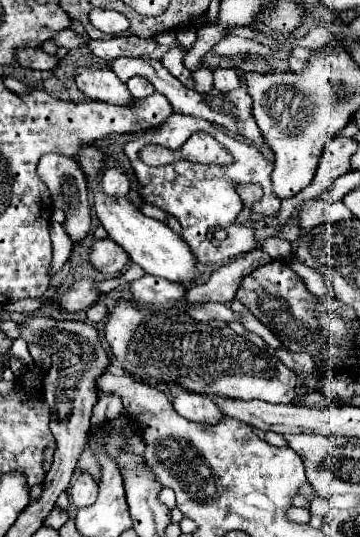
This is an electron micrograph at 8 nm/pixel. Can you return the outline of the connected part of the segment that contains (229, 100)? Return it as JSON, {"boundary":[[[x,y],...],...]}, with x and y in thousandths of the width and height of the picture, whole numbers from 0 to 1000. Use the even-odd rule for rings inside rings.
{"boundary":[[[325,106],[325,110],[308,117],[308,128],[314,128],[314,136],[331,143],[336,155],[353,155],[358,143],[403,140],[403,143],[425,155],[431,169],[453,173],[453,177],[469,184],[469,192],[475,192],[475,199],[481,199],[486,210],[558,218],[558,222],[575,222],[575,225],[586,225],[586,229],[597,229],[597,233],[614,233],[614,236],[631,240],[636,248],[669,251],[669,255],[692,259],[697,266],[708,266],[708,270],[714,270],[731,285],[742,285],[747,296],[758,300],[753,277],[742,274],[742,266],[731,266],[725,244],[719,244],[719,236],[714,236],[714,229],[708,229],[708,222],[703,222],[703,184],[697,184],[697,177],[692,177],[681,155],[675,155],[664,166],[636,169],[636,173],[619,173],[619,169],[592,166],[592,169],[558,177],[558,173],[547,173],[542,166],[519,166],[503,151],[492,151],[492,147],[453,125],[453,117],[436,114],[436,110],[358,110],[358,106]]]}

